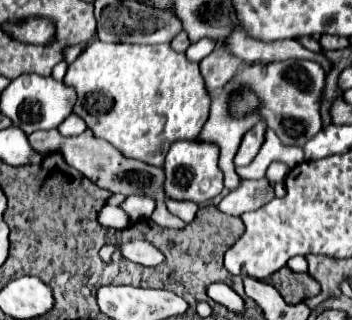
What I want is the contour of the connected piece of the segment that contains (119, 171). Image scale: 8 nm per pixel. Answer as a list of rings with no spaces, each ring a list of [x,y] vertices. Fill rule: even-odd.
[[[42,130],[42,132],[33,132],[28,135],[28,140],[32,144],[32,148],[38,150],[38,152],[60,150],[64,154],[66,162],[72,168],[76,168],[80,174],[84,174],[90,182],[94,182],[98,188],[104,188],[104,190],[110,190],[110,192],[116,192],[116,194],[124,194],[124,196],[138,194],[138,192],[150,192],[150,194],[154,194],[154,198],[158,198],[158,210],[154,210],[152,220],[156,224],[160,224],[160,226],[176,228],[176,230],[182,230],[186,226],[186,222],[182,222],[178,216],[170,214],[168,208],[164,206],[166,196],[162,194],[162,182],[164,182],[164,170],[162,168],[146,166],[144,162],[134,162],[130,158],[124,158],[114,146],[110,146],[104,140],[94,138],[90,134],[90,130],[82,132],[80,136],[70,136],[70,138],[60,136],[58,130],[48,130],[48,132]]]

